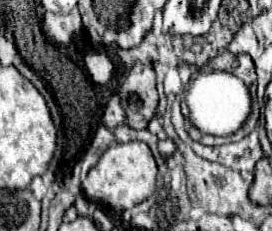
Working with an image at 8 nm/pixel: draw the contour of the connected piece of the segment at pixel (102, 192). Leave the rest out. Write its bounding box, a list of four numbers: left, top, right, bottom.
[83,141,157,209]

